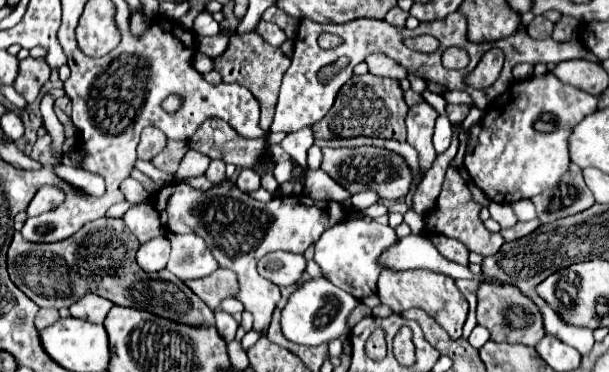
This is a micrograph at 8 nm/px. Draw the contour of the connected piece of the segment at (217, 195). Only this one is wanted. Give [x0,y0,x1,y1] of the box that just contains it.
[154,183,386,331]

